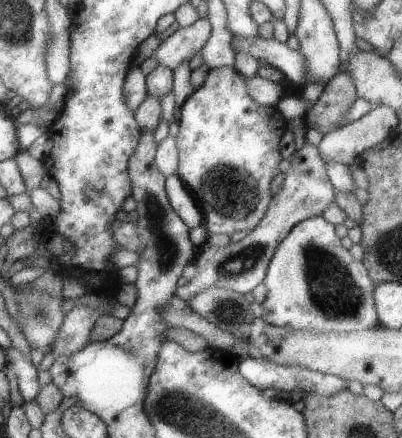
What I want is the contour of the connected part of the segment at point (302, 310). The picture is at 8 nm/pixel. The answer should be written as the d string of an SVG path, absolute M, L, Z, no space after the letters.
M321 214L299 221L289 229L289 233L279 241L269 261L262 284L267 289L267 296L260 304L263 308L261 319L273 327L311 333L349 333L378 326L377 313L371 297L375 286L367 275L367 269L341 246L334 226L327 223Z

